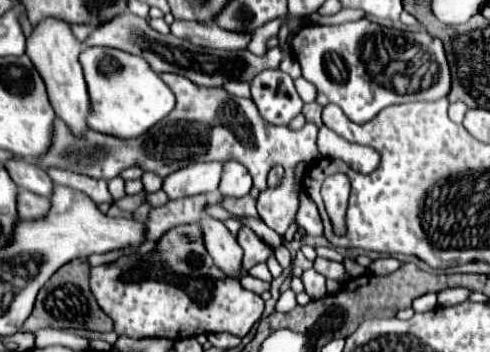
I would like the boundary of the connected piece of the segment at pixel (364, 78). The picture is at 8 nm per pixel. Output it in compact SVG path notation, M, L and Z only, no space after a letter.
M367 17L343 25L305 25L293 37L293 57L301 65L301 75L315 85L315 101L323 107L329 103L339 105L345 111L345 115L355 123L367 123L389 105L409 101L437 101L441 97L447 97L451 91L451 71L445 55L441 53L441 49L437 53L437 49L439 41L425 31L403 33L391 27L381 27L369 21Z

